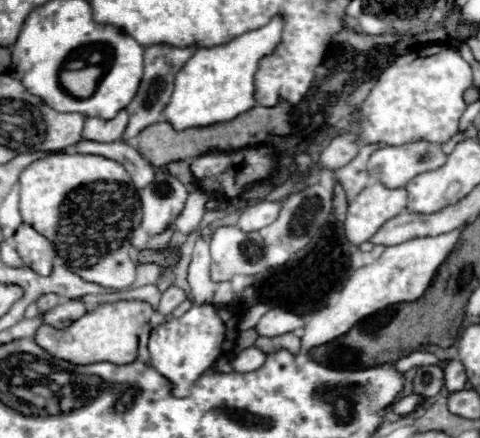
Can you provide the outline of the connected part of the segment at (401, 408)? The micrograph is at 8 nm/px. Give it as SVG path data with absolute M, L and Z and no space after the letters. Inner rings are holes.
M410 394L410 396L406 396L406 398L402 398L402 400L398 400L398 402L394 404L394 412L396 412L396 414L410 414L410 412L414 412L422 402L424 402L424 398L418 398L418 394Z

